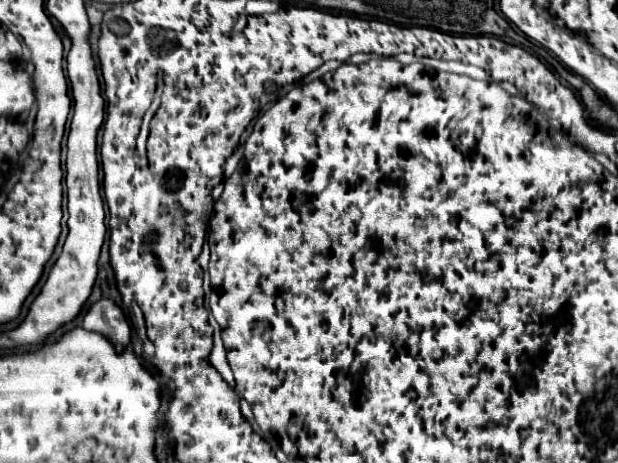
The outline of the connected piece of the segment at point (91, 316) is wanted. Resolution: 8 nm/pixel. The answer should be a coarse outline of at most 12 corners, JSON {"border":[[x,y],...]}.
{"border":[[112,299],[92,303],[84,327],[106,333],[118,351],[132,327]]}

